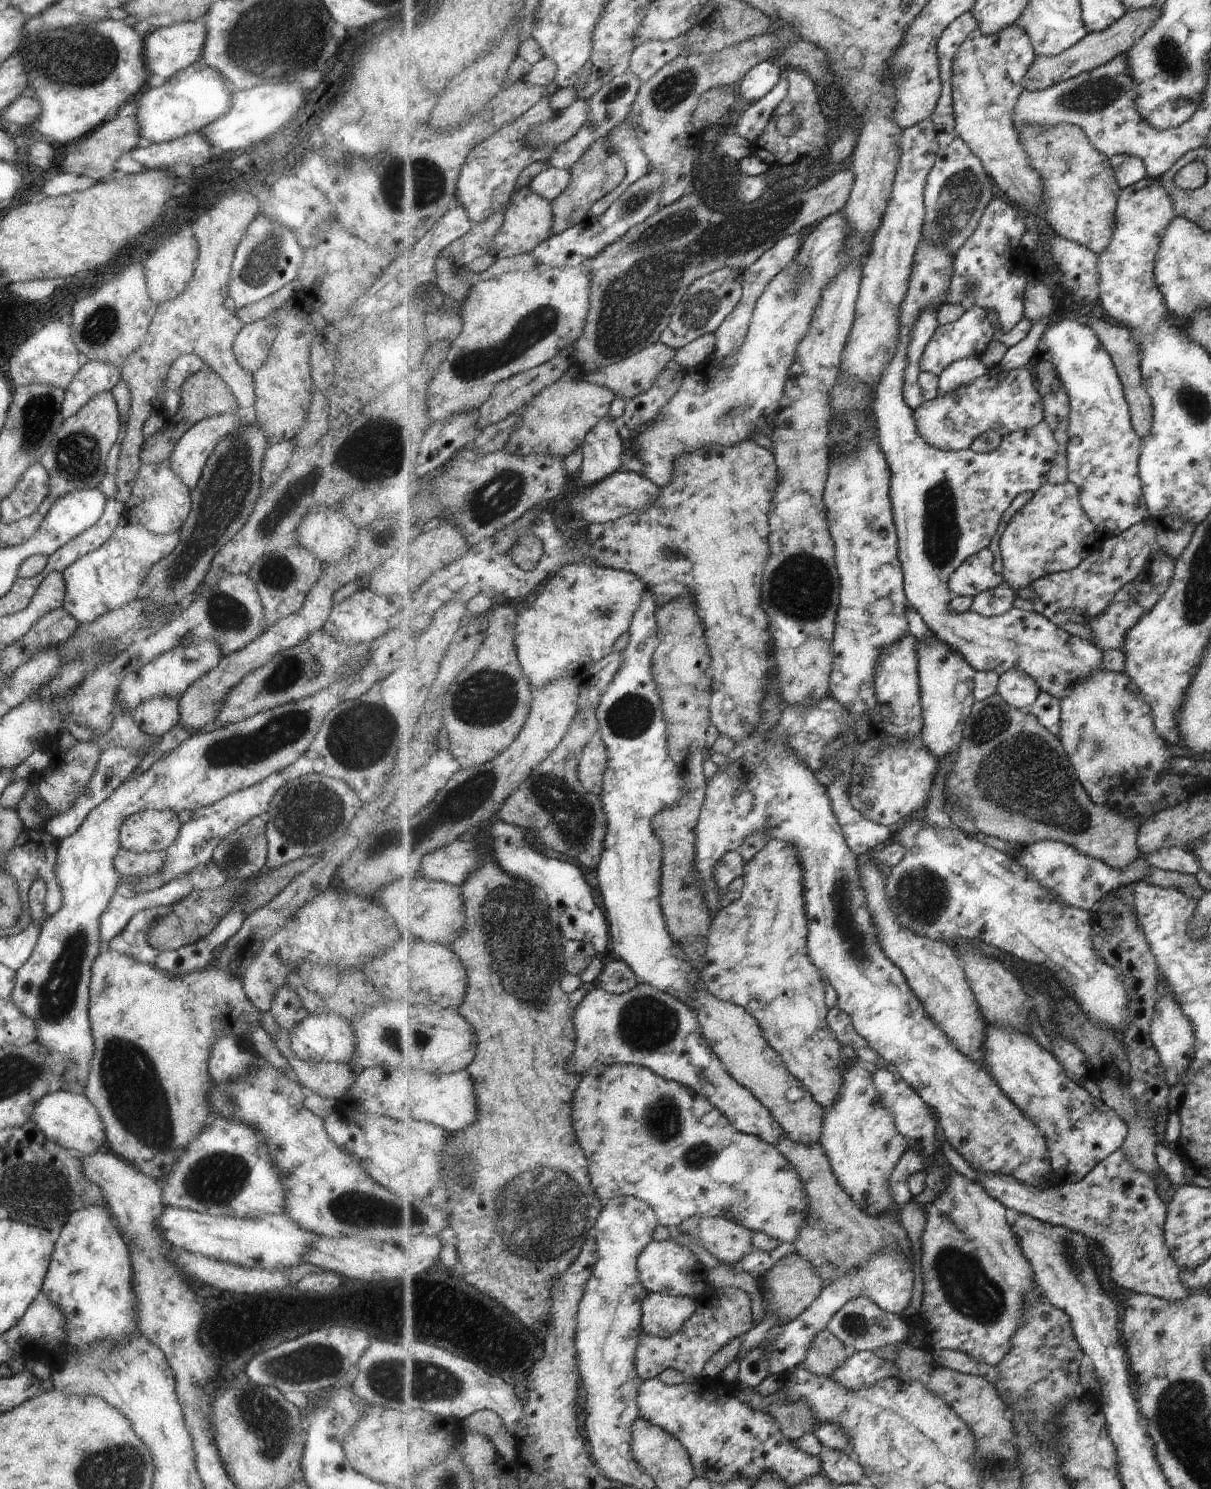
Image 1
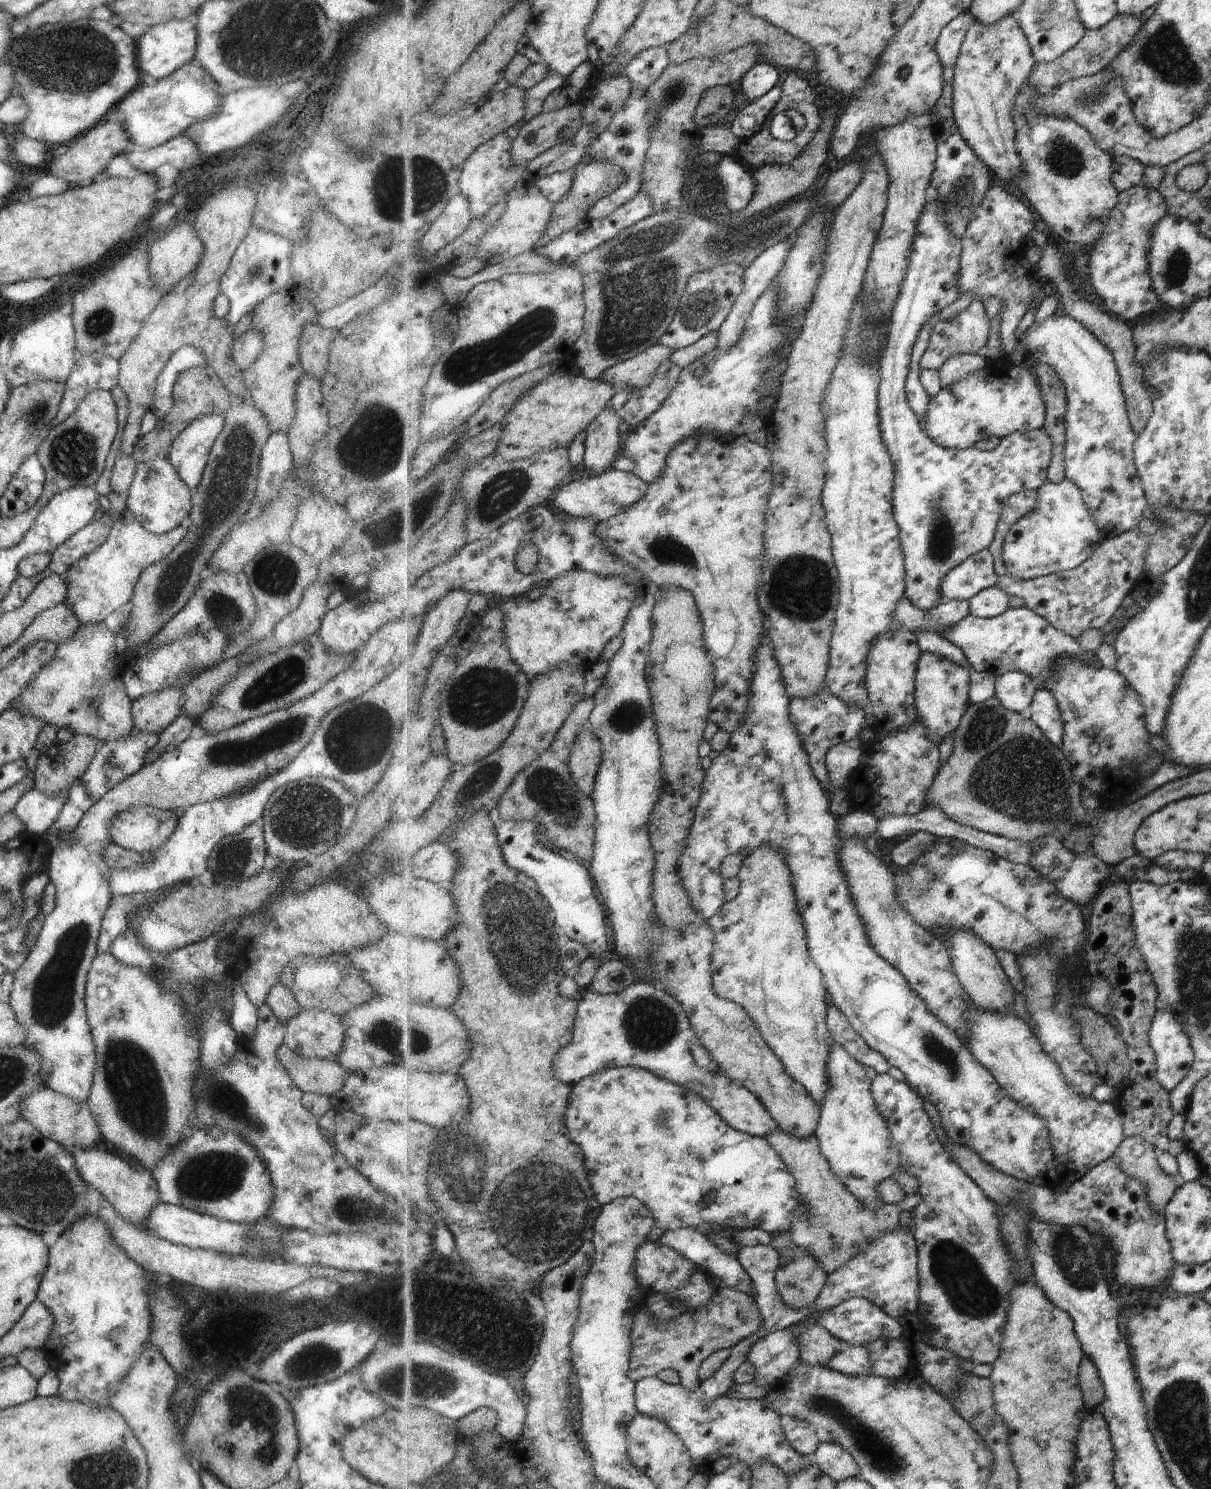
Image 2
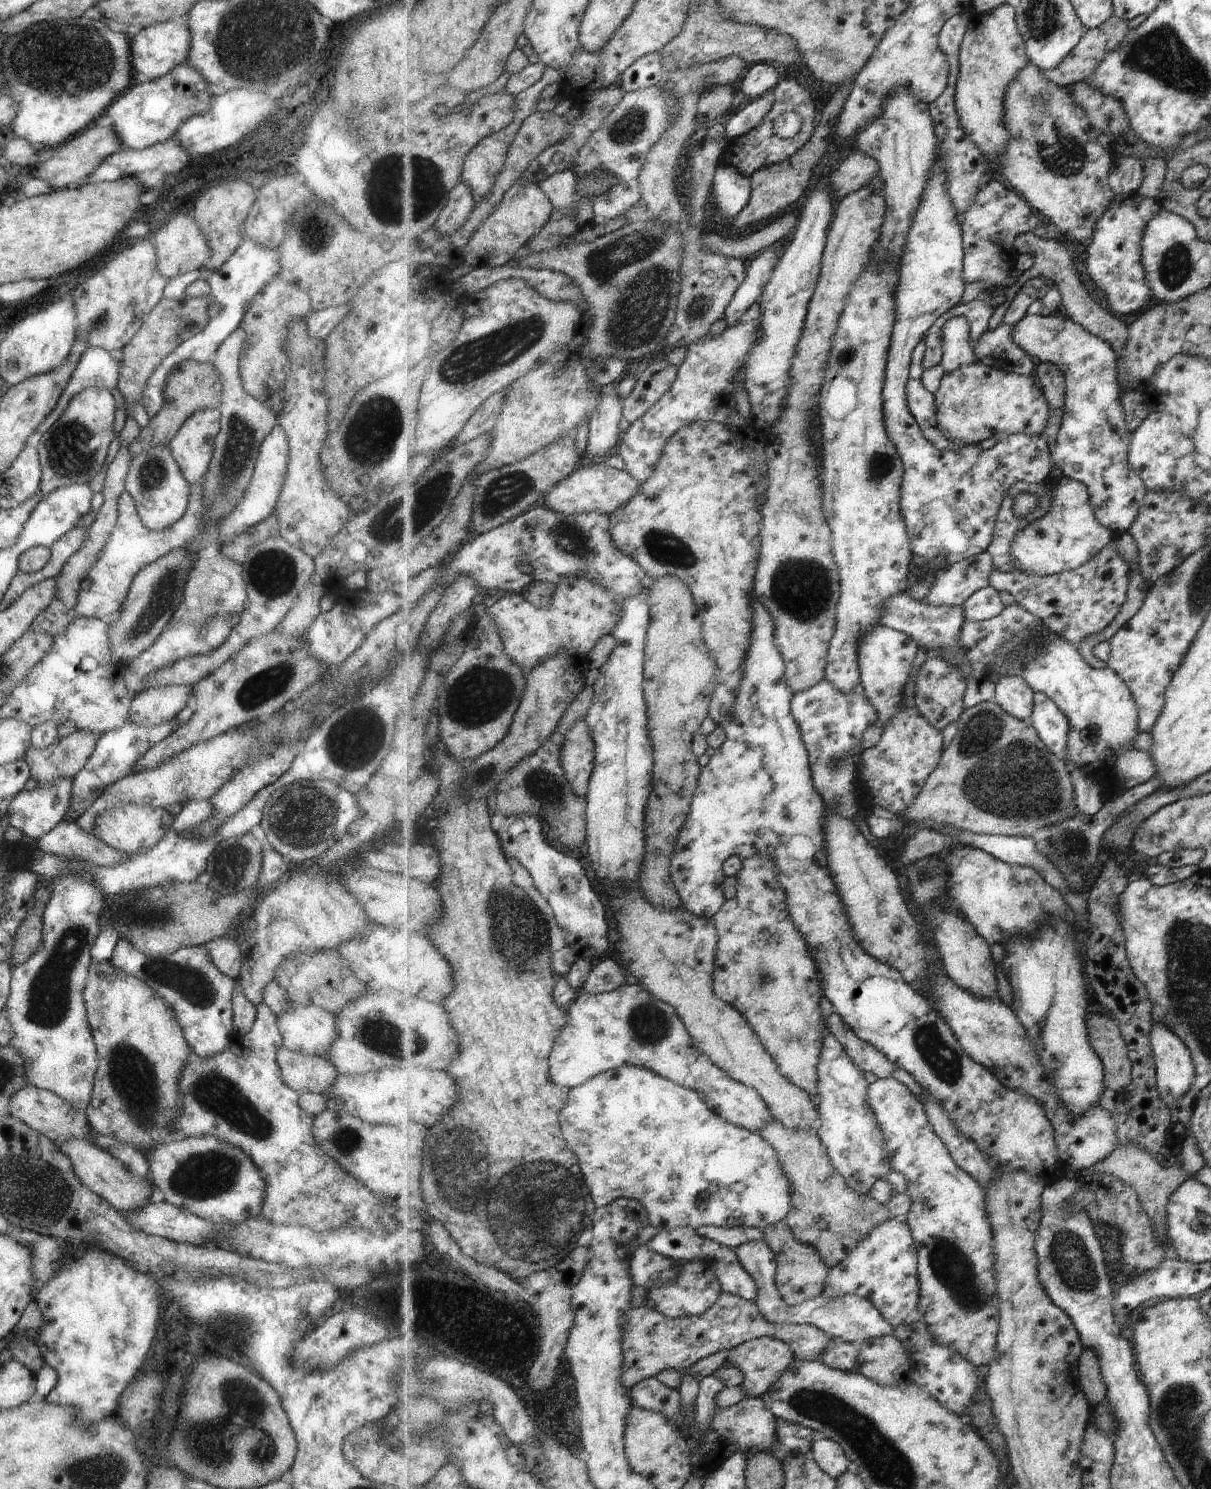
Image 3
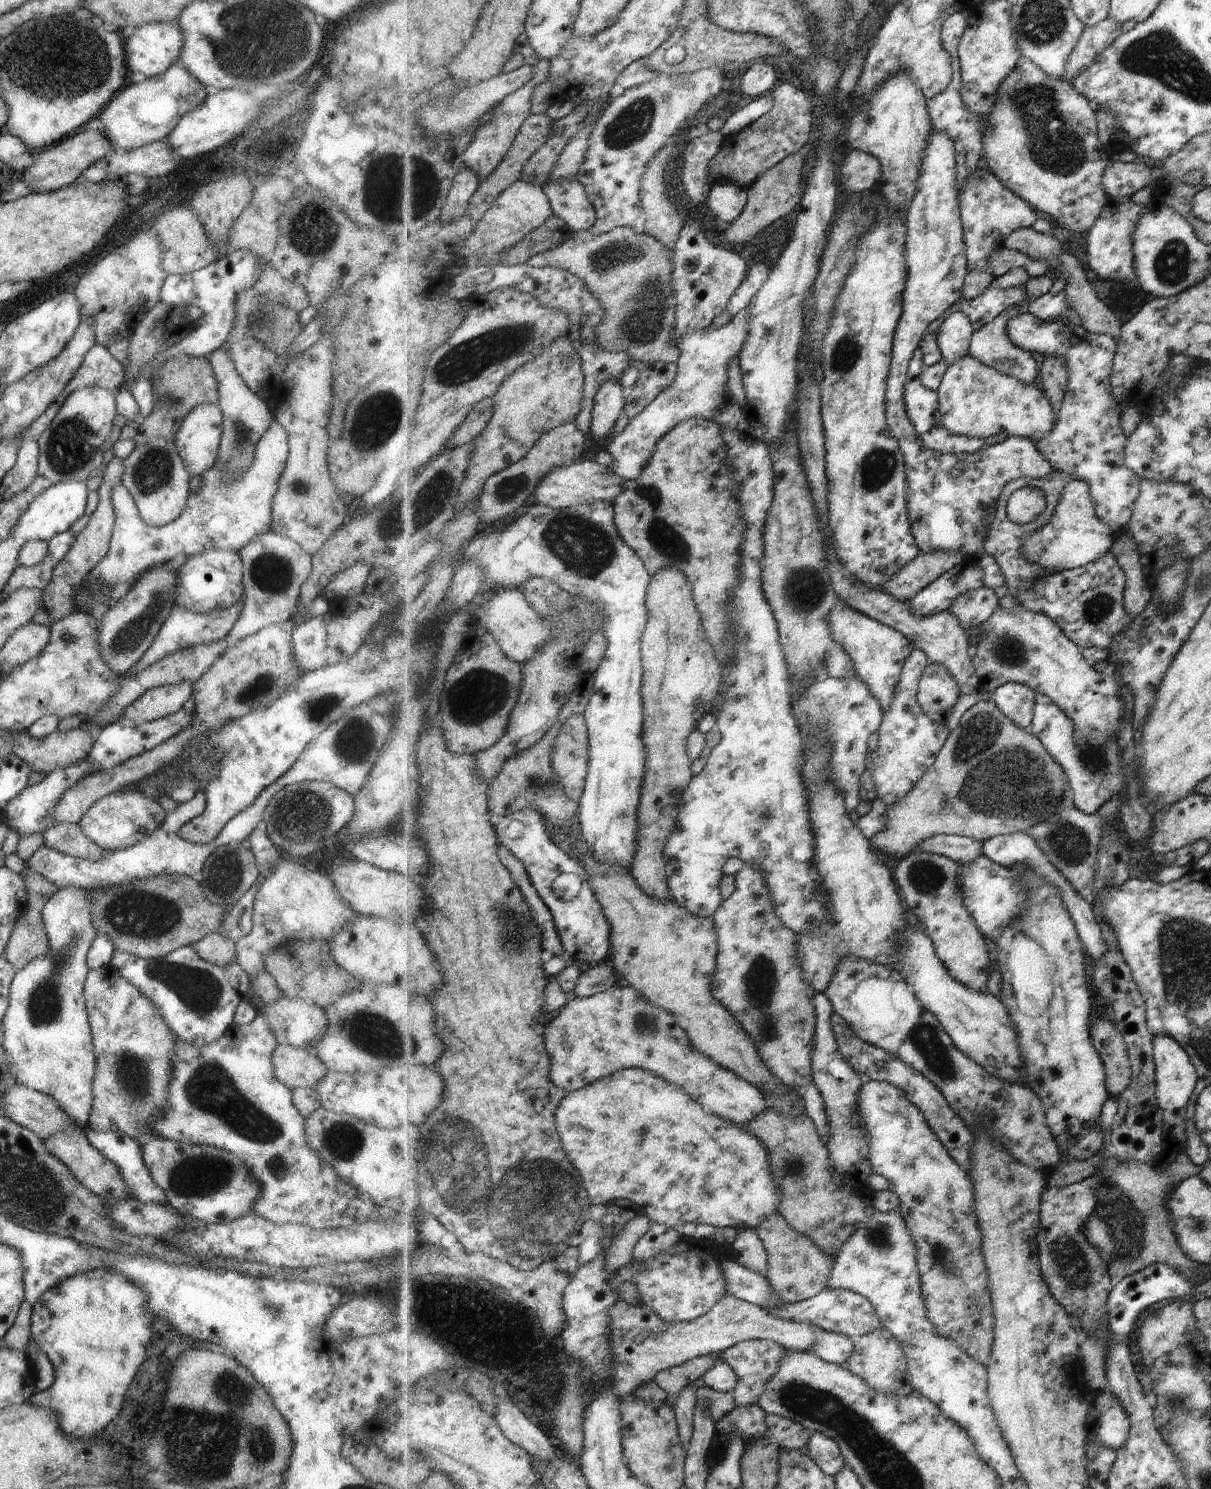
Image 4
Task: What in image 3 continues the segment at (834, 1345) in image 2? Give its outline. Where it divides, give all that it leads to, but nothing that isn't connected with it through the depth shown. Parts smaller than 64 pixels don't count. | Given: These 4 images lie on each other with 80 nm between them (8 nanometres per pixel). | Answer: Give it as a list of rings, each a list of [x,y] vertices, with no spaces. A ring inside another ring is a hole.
[[[722,1291],[720,1299],[708,1311],[700,1315],[672,1319],[647,1303],[642,1307],[624,1309],[622,1325],[625,1357],[622,1383],[631,1390],[637,1383],[656,1377],[665,1369],[681,1371],[682,1407],[686,1413],[695,1412],[700,1393],[700,1382],[690,1373],[690,1369],[705,1357],[721,1351],[731,1351],[740,1344],[764,1336],[784,1340],[792,1346],[795,1357],[803,1361],[819,1361],[832,1345],[831,1337],[817,1325],[776,1325],[765,1318],[756,1301],[725,1291]]]

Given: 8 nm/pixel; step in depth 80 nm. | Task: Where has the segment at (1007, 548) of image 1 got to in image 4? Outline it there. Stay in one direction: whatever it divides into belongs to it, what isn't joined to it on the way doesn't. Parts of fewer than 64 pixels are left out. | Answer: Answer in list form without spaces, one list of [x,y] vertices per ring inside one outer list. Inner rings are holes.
[[[1079,479],[1068,482],[1051,522],[1033,532],[1024,542],[1024,554],[1030,561],[1040,564],[1047,574],[1076,569],[1099,560],[1112,550],[1119,533],[1106,525],[1097,516],[1095,509],[1089,483]]]

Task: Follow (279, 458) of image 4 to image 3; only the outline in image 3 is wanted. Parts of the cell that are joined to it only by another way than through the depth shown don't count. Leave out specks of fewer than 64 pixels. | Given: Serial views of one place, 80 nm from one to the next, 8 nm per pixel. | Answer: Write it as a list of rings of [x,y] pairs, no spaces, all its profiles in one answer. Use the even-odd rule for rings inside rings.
[[[276,422],[260,444],[246,493],[241,500],[238,500],[234,509],[215,525],[205,525],[202,520],[202,478],[190,486],[190,499],[183,516],[167,528],[158,531],[145,528],[141,524],[133,506],[133,499],[124,490],[118,496],[118,515],[104,547],[98,552],[93,564],[86,570],[85,576],[79,583],[76,603],[73,607],[77,616],[100,619],[106,614],[119,610],[137,572],[170,550],[187,547],[192,552],[199,552],[211,544],[219,545],[220,550],[237,533],[252,524],[259,523],[274,510],[275,501],[285,478],[287,463],[288,442],[284,430]]]

